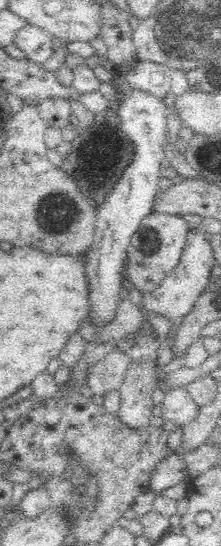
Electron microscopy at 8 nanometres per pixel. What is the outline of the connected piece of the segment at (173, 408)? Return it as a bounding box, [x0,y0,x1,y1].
[160,387,198,425]

